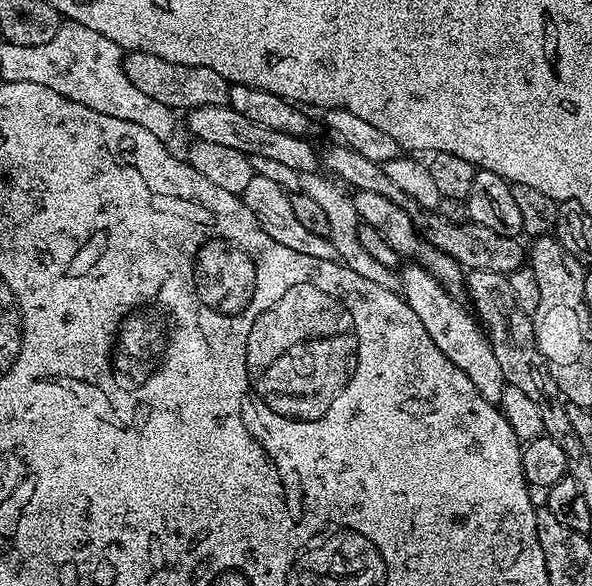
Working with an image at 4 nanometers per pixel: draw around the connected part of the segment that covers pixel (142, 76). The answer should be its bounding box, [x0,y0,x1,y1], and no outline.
[124,51,230,109]

